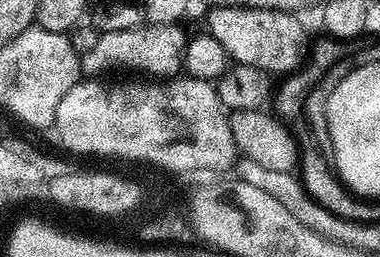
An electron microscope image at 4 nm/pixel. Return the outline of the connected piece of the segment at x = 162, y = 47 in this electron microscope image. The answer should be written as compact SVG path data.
M171 24L168 26L143 26L136 30L108 30L94 42L94 47L87 54L83 53L80 58L80 66L87 75L94 76L97 70L110 70L113 66L131 66L134 70L147 70L147 75L153 76L158 80L166 80L177 70L181 71L184 66L184 55L188 43L188 34L181 30L181 25Z

